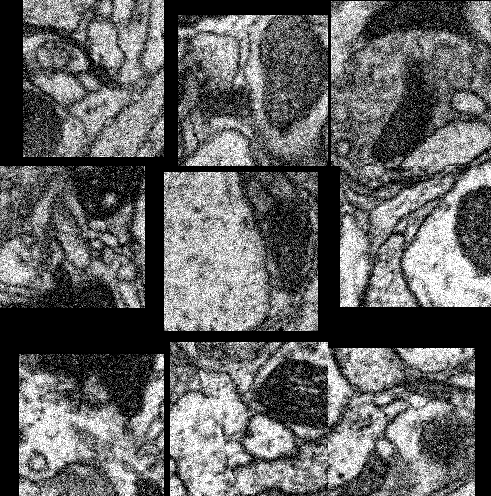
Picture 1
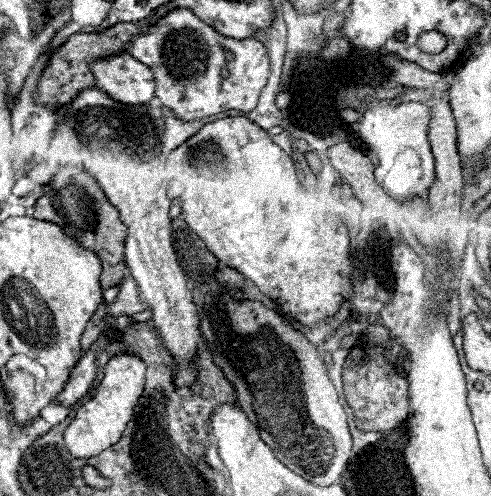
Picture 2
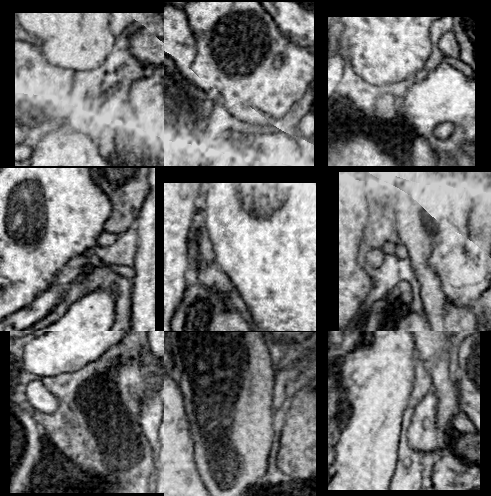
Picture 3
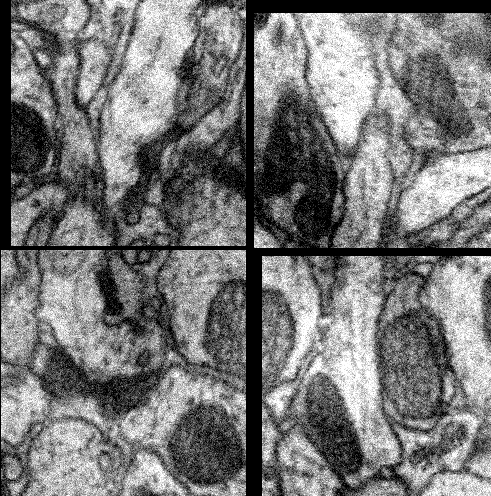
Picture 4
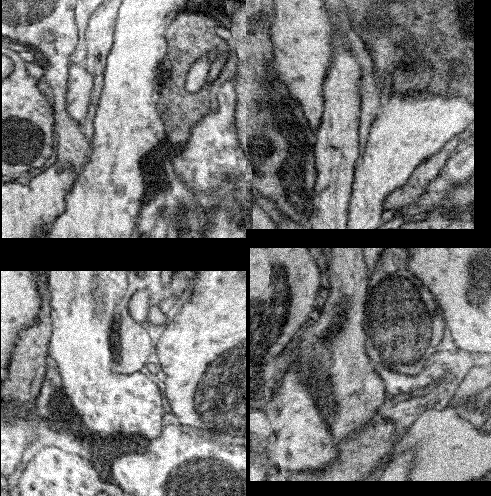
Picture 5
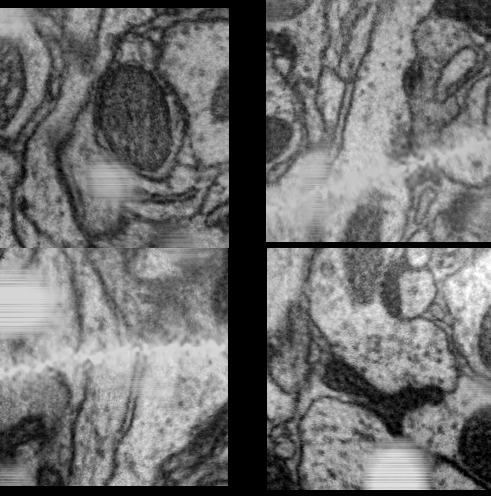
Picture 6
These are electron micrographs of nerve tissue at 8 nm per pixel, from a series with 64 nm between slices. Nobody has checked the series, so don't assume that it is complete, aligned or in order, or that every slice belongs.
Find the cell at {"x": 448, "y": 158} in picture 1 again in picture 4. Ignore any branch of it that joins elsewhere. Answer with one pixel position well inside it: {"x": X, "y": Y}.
{"x": 450, "y": 178}

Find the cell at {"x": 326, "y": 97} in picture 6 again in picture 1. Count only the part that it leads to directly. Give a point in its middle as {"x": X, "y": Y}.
{"x": 104, "y": 53}

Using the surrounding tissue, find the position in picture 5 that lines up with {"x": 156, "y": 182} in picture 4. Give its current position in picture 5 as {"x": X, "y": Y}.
{"x": 164, "y": 195}

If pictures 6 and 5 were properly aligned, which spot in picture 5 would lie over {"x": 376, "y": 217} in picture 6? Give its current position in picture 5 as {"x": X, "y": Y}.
{"x": 111, "y": 232}

